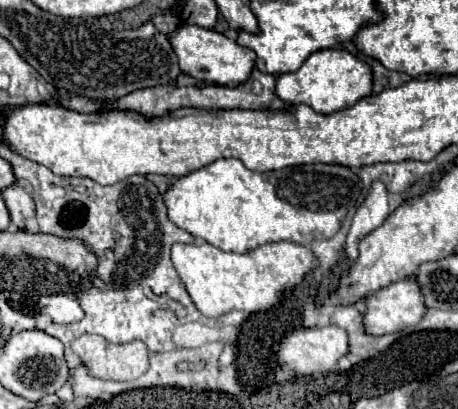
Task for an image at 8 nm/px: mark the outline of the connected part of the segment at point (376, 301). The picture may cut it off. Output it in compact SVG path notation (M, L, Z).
M416 278L398 280L366 298L364 326L368 334L390 334L418 324L426 312L422 288Z

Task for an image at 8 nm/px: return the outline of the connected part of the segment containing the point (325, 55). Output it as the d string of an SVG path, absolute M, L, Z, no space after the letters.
M326 48L308 56L308 60L300 66L300 70L290 74L280 74L276 80L276 96L286 104L308 104L316 112L332 114L344 108L350 108L360 98L372 92L372 68L350 54L348 50Z

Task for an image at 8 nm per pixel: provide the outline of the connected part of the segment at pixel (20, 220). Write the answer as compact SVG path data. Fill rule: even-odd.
M14 184L12 188L4 188L2 198L4 198L4 202L6 202L8 210L10 210L12 222L14 222L18 228L24 228L24 220L26 220L26 218L34 218L34 216L36 216L34 200L30 198L30 194L24 192L22 186Z

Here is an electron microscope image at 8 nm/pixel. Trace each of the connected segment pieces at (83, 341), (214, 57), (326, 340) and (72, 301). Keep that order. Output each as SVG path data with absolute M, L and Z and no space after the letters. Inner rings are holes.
M84 334L74 340L72 350L102 380L136 380L148 370L148 348L140 340L112 344L102 336Z
M200 26L178 28L170 38L170 44L178 56L180 70L192 76L196 82L212 82L220 86L244 84L250 78L252 68L256 64L256 54L250 48L240 46L236 40L230 40L228 36L216 30L206 30Z
M338 326L324 328L300 328L282 338L282 342L274 348L276 360L282 368L290 368L300 376L310 376L318 372L328 372L336 366L336 362L348 354L348 334Z
M66 294L42 296L38 302L38 310L52 316L54 322L78 322L84 318L84 310L80 308L78 300Z

